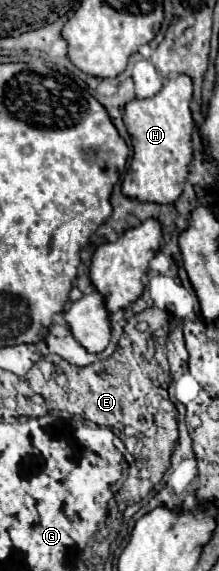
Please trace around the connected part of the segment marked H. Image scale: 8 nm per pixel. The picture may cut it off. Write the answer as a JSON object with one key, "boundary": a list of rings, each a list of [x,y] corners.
{"boundary":[[[186,74],[166,80],[164,88],[144,100],[132,100],[124,108],[124,124],[132,138],[132,164],[124,176],[122,190],[130,198],[140,198],[140,202],[172,204],[180,198],[184,182],[192,166],[192,130],[194,120],[190,112],[192,100],[192,78]]]}

